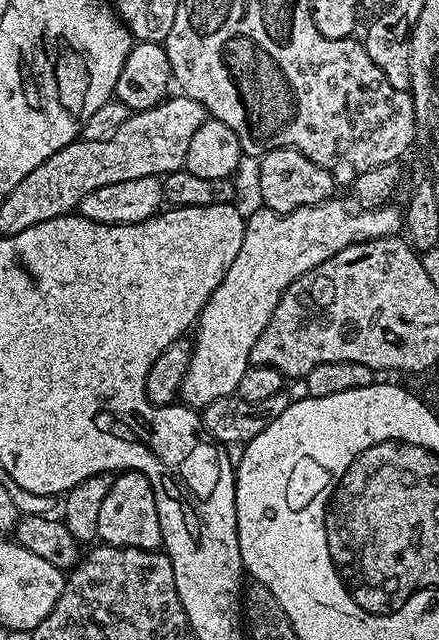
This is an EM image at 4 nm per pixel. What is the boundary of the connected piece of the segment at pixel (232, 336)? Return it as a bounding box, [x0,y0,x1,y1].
[179,200,402,411]

